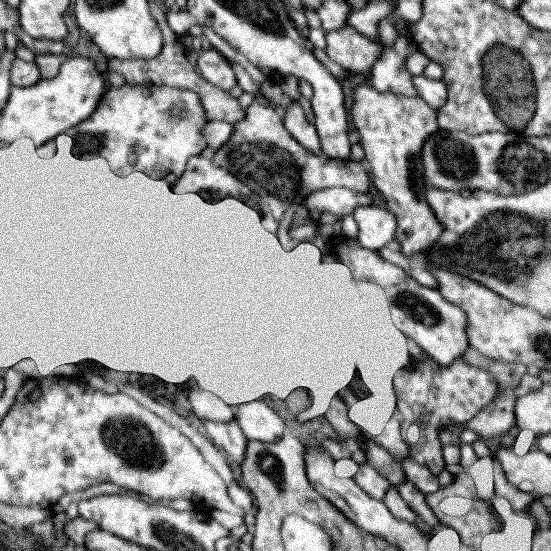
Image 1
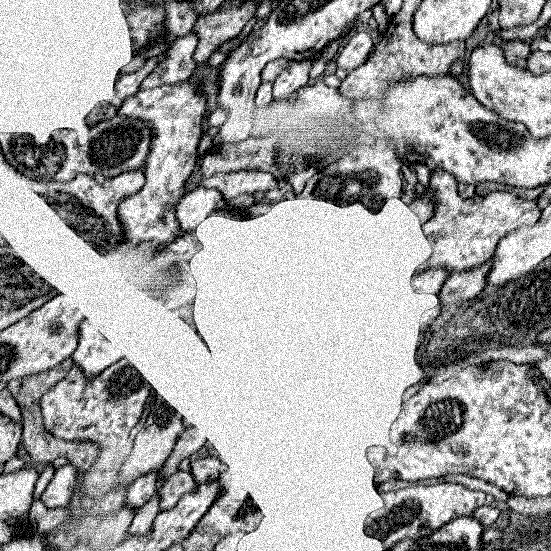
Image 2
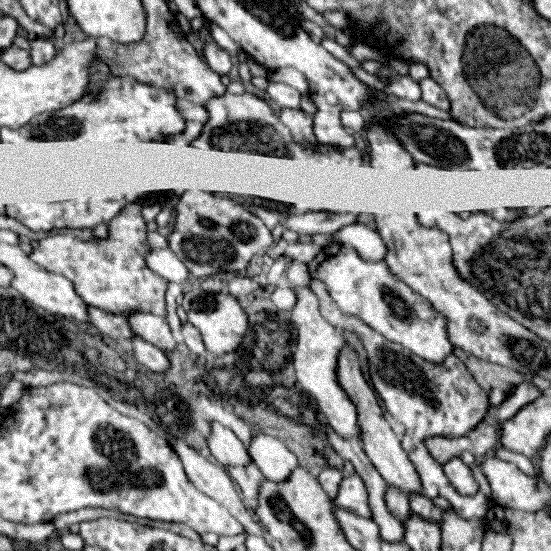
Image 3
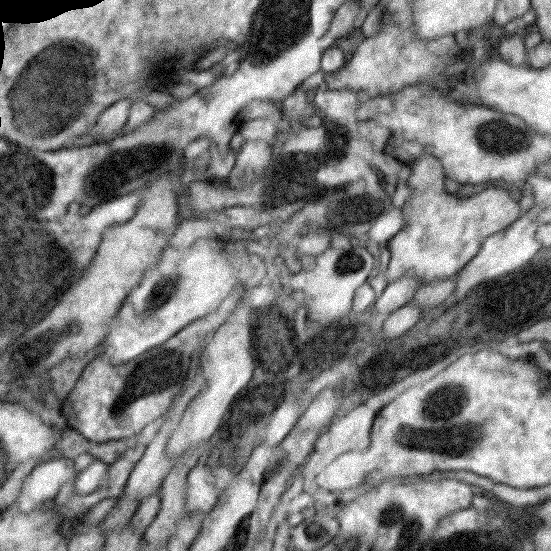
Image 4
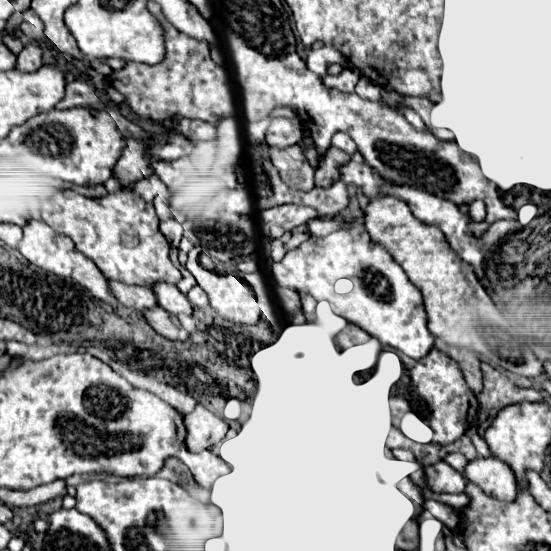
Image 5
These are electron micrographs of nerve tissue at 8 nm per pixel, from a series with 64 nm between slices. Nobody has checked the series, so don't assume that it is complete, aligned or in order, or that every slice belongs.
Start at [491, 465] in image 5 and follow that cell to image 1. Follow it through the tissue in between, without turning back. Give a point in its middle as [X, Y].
[531, 471]

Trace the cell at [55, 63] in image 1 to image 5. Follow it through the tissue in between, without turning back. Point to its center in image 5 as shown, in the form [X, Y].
[27, 61]

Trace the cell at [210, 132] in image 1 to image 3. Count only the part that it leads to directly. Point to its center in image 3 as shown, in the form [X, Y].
[195, 112]

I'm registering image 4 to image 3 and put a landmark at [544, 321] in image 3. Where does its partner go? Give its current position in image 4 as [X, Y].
[3, 325]

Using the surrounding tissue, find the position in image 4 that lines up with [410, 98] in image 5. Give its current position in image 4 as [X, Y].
[138, 99]

